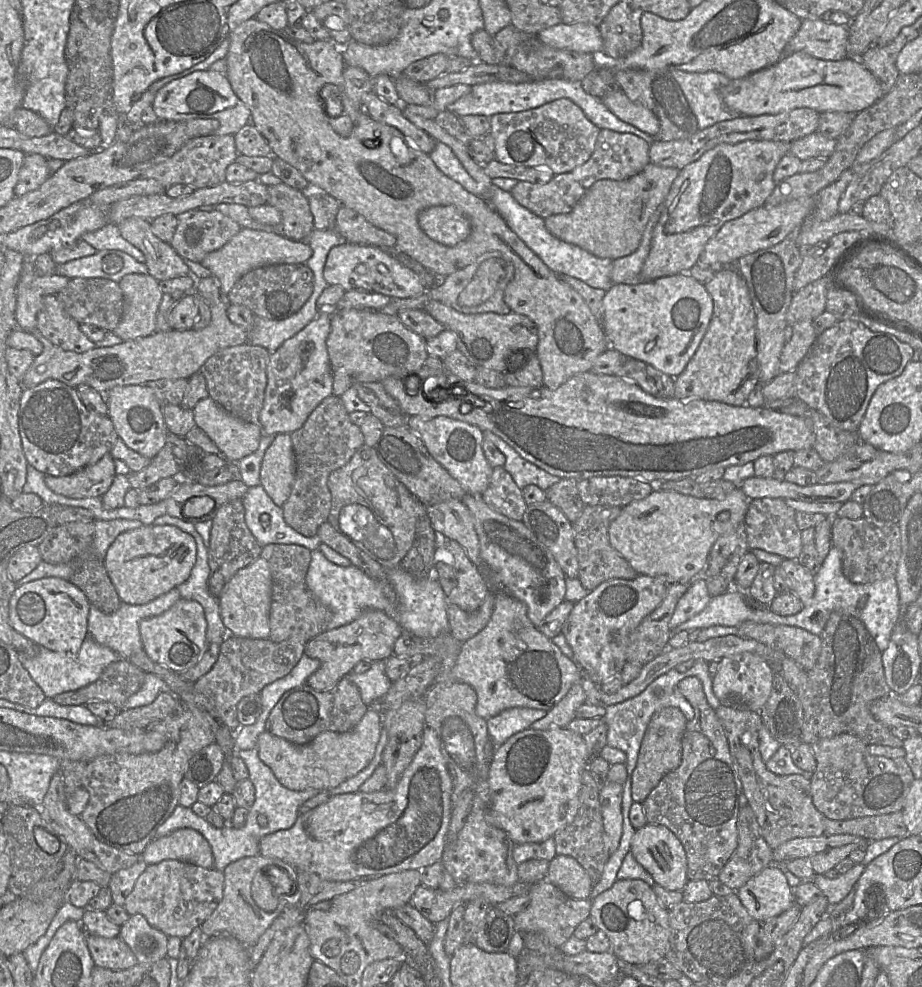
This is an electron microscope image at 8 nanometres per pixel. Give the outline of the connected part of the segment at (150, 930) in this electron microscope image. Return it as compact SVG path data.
M135 914L120 927L119 937L134 953L138 964L152 964L167 957L168 936Z

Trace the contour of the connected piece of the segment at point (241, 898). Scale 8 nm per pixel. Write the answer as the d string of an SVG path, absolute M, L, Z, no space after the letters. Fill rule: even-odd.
M261 855L245 857L230 863L222 871L224 875L223 898L214 912L203 922L201 929L205 938L217 935L229 935L246 948L253 947L261 935L269 928L273 921L284 911L298 903L300 891L298 890L298 870L294 866L278 858L268 858ZM274 865L284 869L293 882L292 889L287 895L280 895L279 904L272 912L265 912L254 902L251 894L252 881L258 870L265 866Z

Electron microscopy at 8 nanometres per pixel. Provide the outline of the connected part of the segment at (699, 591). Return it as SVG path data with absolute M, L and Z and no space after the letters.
M701 575L695 578L675 607L669 622L670 629L677 627L700 613L711 598L705 578Z

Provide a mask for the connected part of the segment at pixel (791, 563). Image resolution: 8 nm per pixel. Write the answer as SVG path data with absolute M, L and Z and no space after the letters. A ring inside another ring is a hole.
M784 559L779 567L786 575L790 592L800 599L804 607L810 605L815 592L814 573L801 565L797 559Z

